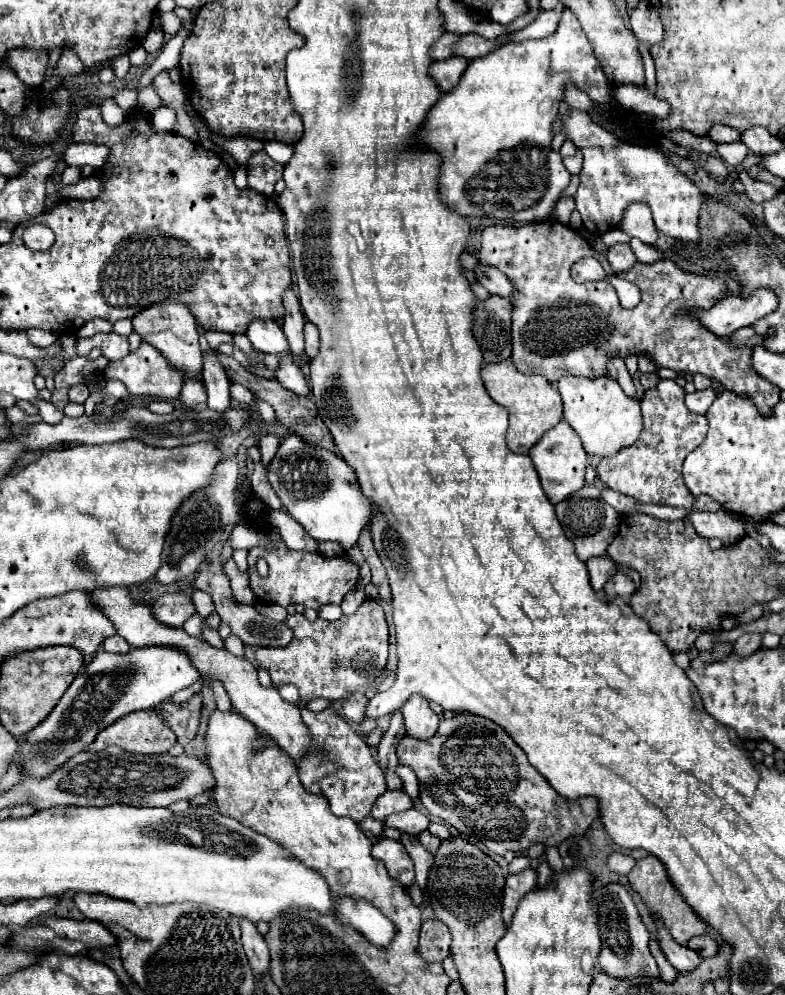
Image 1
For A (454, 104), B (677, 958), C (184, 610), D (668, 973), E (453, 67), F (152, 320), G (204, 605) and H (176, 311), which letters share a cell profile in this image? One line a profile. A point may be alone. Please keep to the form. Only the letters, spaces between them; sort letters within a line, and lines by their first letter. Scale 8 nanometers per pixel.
A
B
C
D
E
F H
G

